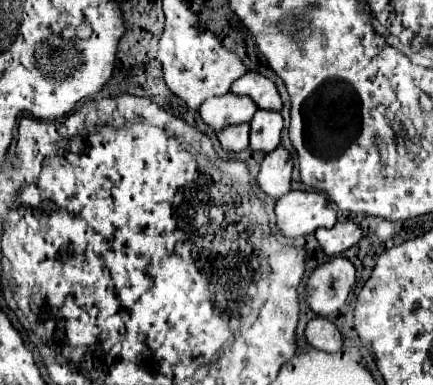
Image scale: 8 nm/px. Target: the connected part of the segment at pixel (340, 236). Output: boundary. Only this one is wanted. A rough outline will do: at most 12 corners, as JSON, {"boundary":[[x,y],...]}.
{"boundary":[[336,223],[316,231],[328,257],[356,245],[362,229],[354,223]]}

